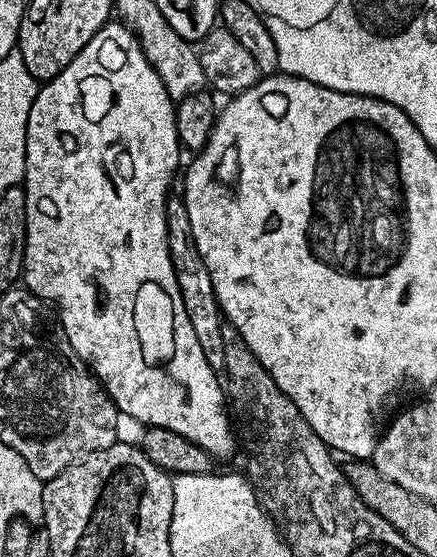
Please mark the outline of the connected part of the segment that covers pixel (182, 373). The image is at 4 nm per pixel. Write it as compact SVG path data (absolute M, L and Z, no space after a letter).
M107 22L103 28L98 31L92 38L92 42L88 42L88 46L84 46L84 50L80 50L80 54L76 54L76 58L72 58L72 62L68 62L68 66L64 66L64 70L60 70L60 74L56 74L56 78L45 81L39 87L32 102L31 113L28 114L27 122L27 144L26 144L26 172L24 179L24 187L26 189L26 249L24 250L24 258L22 259L22 279L21 283L26 289L38 297L43 302L54 300L58 296L58 316L62 319L62 328L66 343L72 346L72 350L83 360L87 368L94 373L96 379L106 388L106 393L112 398L112 402L118 407L119 412L124 414L132 414L132 418L136 418L139 425L149 426L152 428L163 428L164 430L172 430L176 434L184 434L184 438L188 438L188 442L196 442L198 448L203 448L208 455L213 456L215 461L230 460L234 456L234 442L236 446L235 429L230 429L230 416L228 411L227 393L224 391L224 384L221 379L212 370L212 366L208 366L208 358L204 358L204 350L200 350L200 342L196 339L196 334L192 330L192 322L188 322L188 310L184 310L184 298L180 298L180 286L176 282L176 270L172 266L172 258L168 250L168 226L166 225L166 201L171 195L170 179L174 176L174 171L178 168L178 152L180 153L180 145L178 143L178 135L176 134L176 118L174 117L175 101L170 99L168 90L164 90L164 82L160 82L160 76L156 74L156 70L152 70L152 66L148 62L148 58L144 58L144 50L140 46L140 42L135 38L134 31L126 27L121 22Z

